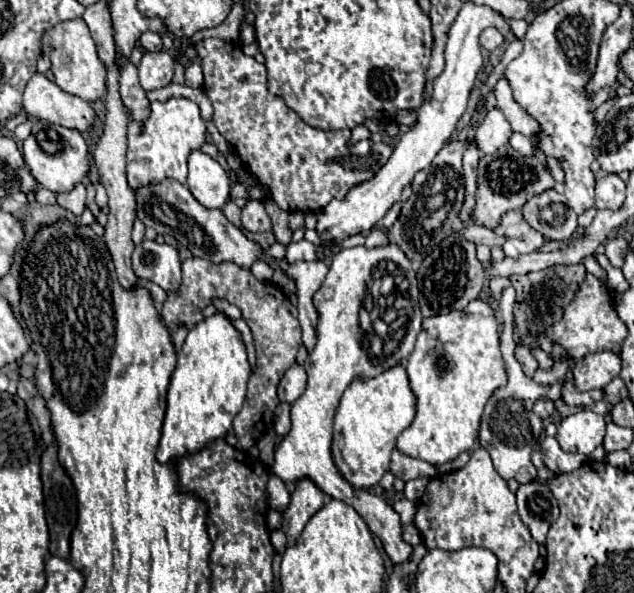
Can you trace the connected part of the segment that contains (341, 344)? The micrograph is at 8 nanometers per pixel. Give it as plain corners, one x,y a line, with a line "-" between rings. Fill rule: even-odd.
396,245
376,247
376,249
352,247
352,249
342,249
338,255
334,255
332,263
330,263
330,271
328,271
322,287
314,295
314,305
316,305
316,311
318,311
318,343
316,343
314,351
308,353
308,359
304,363
304,369
308,373
308,387
306,387
304,395
300,395
292,405
292,413
290,413
292,427
290,427
288,435
282,437
280,445
275,449
272,473
276,473
286,485
296,485
302,479
312,479
320,487
320,491
324,491
332,499
340,499
346,505
354,507
360,513
360,517
366,521
370,531
382,539
384,549
386,549
388,557
392,559
392,563
402,565
402,563
410,561
414,547
402,539
404,529
402,529
402,523
400,523
400,515
384,499
380,499
380,497
368,493
368,491
354,491
344,481
344,477
338,473
338,469
332,461
332,453
330,453
332,419
334,419
338,401
340,401
342,393
346,391
346,387
354,379
372,379
372,377
384,373
386,369
398,365
400,361
404,361
414,351
414,341
416,341
416,335
420,331
420,325
412,325
412,331
408,331
408,335
406,335
404,329
408,325
402,317
402,313
406,313
404,309
410,309
412,303
418,305
420,289
410,291
410,283
406,283
406,291
404,291
404,283
398,285
392,279
394,309
398,309
398,319
390,325
390,329
392,329
394,345
398,341
400,341
400,345
396,347
394,353
384,351
384,359
380,361
382,355
372,355
370,351
366,351
366,345
360,343
358,311
360,311
364,295
366,295
366,281
372,277
372,271
382,261
392,261
398,271
400,271
400,267
410,269
410,261
406,259
406,255
-
372,359
374,361
378,359
380,363
374,363

